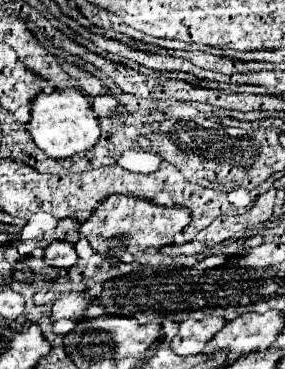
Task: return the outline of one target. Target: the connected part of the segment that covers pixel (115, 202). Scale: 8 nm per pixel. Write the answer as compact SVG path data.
M114 193L108 201L100 203L98 209L92 211L92 217L82 223L80 235L88 239L92 249L102 257L120 259L124 253L136 255L148 247L164 247L174 241L174 235L180 233L190 223L190 211L180 207L162 207L142 197L128 197Z

